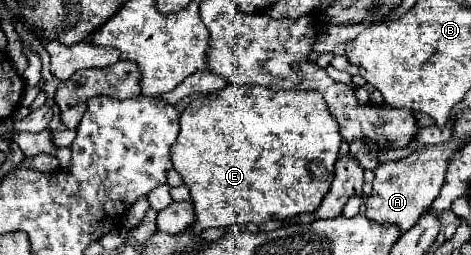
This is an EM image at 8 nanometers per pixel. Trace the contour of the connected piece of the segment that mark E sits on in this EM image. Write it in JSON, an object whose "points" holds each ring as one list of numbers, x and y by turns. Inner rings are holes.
{"points":[[228,84,218,92,206,94,198,100,194,100,180,116,180,134,176,144,170,150,174,170,184,178,184,184,190,188,192,194,192,204,196,212,196,234,200,234,206,228,226,228,232,224,264,224,268,220,286,220,294,218,302,212,314,212,326,192,330,190,330,184,334,180,334,164,338,160,338,150,340,150,342,138,338,132,338,124,334,122,332,114,328,112,328,106,322,98,320,92,306,92,306,90,296,90,296,92,280,92,280,90,270,90,270,88,260,88,260,86,238,86,238,84]]}

